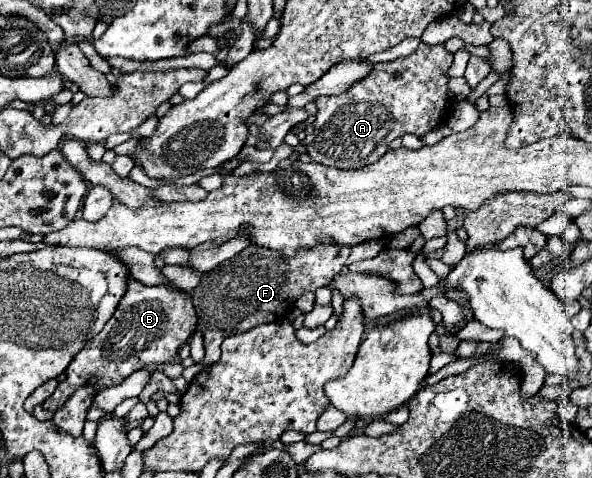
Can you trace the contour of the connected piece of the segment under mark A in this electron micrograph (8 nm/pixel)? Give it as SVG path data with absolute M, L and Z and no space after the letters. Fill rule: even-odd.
M421 44L411 56L405 56L405 58L397 58L397 60L391 60L391 62L381 62L377 66L377 70L373 70L373 74L369 74L369 78L365 78L365 82L357 82L357 86L351 86L345 94L339 94L339 96L321 96L317 98L317 114L315 114L315 130L313 134L309 134L305 138L307 142L307 154L311 156L313 162L319 162L319 164L325 164L325 166L333 166L333 168L363 168L363 166L369 166L369 164L375 164L387 150L389 150L389 142L403 136L403 134L415 134L415 136L423 136L427 132L431 132L435 126L443 124L445 118L447 118L447 112L449 112L449 88L447 88L447 82L451 80L449 74L447 74L447 68L451 66L451 52L445 50L443 44L437 44L437 46L429 46L429 44Z

